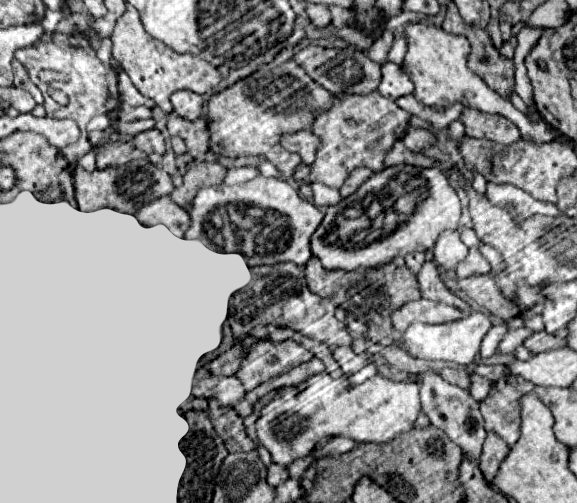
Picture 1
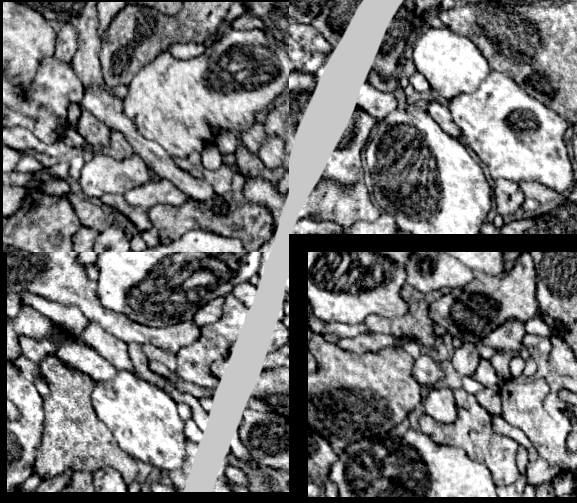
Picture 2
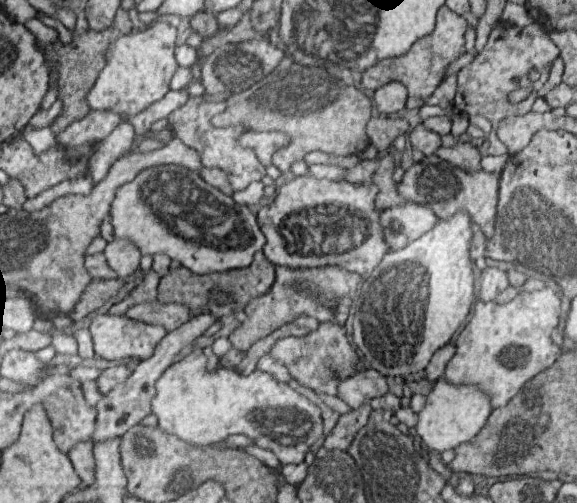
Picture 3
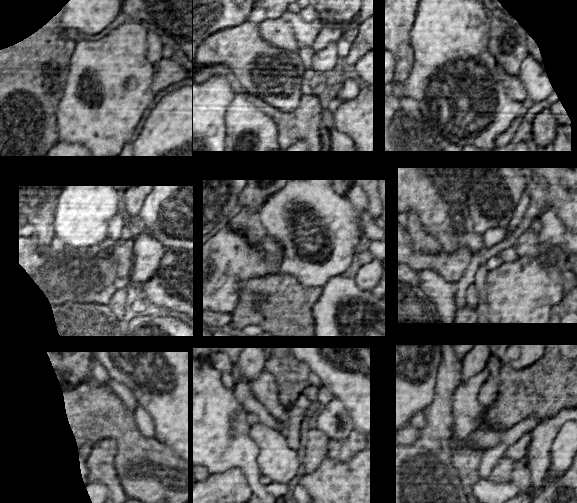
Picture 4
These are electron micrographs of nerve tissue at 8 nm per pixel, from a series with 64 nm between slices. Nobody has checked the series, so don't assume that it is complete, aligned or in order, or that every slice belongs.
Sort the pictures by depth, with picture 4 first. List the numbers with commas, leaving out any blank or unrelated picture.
4, 2, 3, 1

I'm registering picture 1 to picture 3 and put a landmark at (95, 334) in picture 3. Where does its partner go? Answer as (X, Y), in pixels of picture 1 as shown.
(481, 334)

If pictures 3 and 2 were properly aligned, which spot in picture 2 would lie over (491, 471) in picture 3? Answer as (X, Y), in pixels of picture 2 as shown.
(491, 9)

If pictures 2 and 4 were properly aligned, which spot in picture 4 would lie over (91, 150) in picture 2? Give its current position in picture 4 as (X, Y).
(257, 479)

